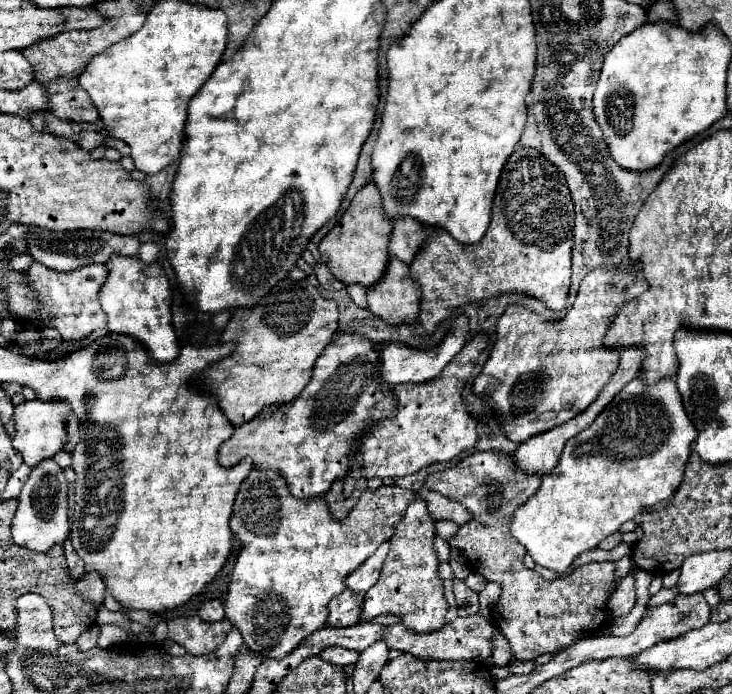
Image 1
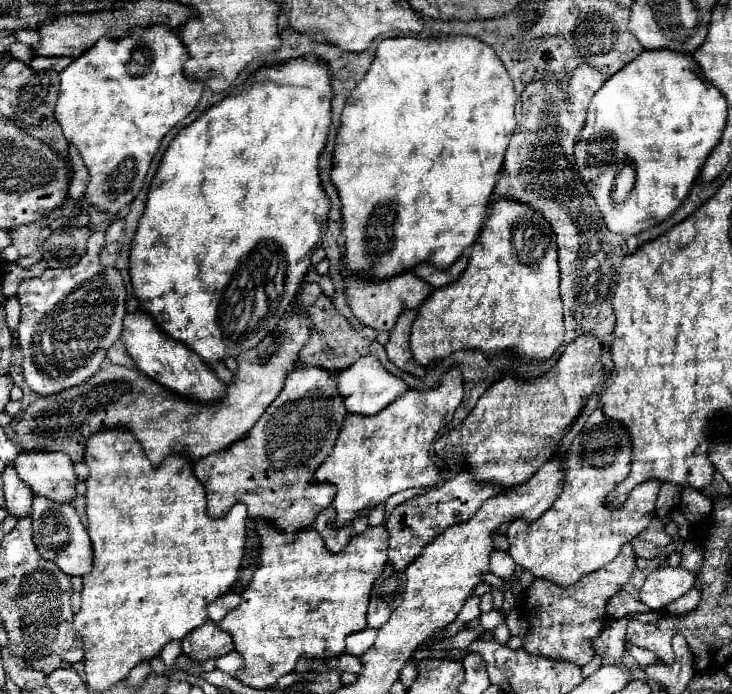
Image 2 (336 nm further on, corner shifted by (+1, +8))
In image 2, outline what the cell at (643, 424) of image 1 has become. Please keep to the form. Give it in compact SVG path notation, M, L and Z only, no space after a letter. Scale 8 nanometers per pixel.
M595 409L583 431L571 443L571 449L563 455L563 489L555 503L533 523L523 523L523 519L509 523L509 555L515 563L535 577L545 577L561 587L573 585L581 577L611 563L621 545L637 537L649 525L653 517L649 511L655 509L661 487L659 479L649 479L637 485L619 509L609 509L605 497L627 477L631 459L633 441L625 425L609 419L601 409Z

